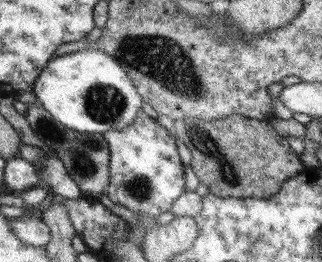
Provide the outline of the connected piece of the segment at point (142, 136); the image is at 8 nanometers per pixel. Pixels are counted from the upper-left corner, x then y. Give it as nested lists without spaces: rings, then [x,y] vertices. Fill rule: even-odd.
[[[138,110],[136,118],[132,124],[121,130],[110,130],[103,133],[109,145],[109,185],[105,194],[108,195],[114,204],[120,204],[132,212],[142,212],[152,216],[150,220],[155,220],[157,216],[168,212],[176,199],[186,192],[185,189],[185,166],[178,155],[176,146],[177,135],[164,128],[158,120],[148,116],[143,110]]]

